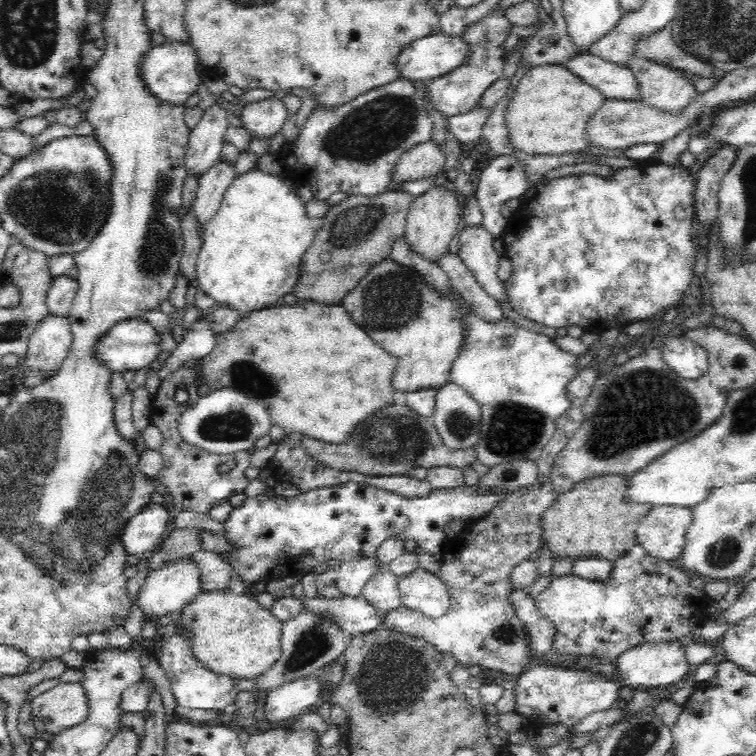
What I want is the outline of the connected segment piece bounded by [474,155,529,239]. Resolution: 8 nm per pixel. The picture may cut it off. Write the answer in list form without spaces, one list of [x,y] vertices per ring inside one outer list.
[[[500,155],[494,157],[489,165],[479,174],[478,182],[475,185],[474,196],[482,209],[482,226],[496,239],[504,234],[509,220],[498,216],[502,204],[509,204],[512,200],[518,200],[524,196],[528,188],[524,165],[519,159],[511,155]]]

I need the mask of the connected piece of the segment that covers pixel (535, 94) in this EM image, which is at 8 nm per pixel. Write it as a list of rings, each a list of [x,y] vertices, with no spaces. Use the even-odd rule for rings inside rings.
[[[562,64],[534,66],[520,79],[505,110],[510,146],[530,156],[592,152],[593,146],[586,140],[586,124],[606,99]]]

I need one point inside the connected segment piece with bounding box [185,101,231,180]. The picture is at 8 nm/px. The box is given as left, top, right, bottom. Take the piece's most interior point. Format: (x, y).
(205, 142)

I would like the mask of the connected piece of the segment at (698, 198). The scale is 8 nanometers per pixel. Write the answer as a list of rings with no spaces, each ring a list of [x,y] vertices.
[[[723,146],[716,150],[701,167],[698,178],[695,180],[693,196],[693,212],[700,222],[700,226],[708,224],[718,216],[718,192],[720,180],[728,174],[732,164],[736,162],[737,149]]]

